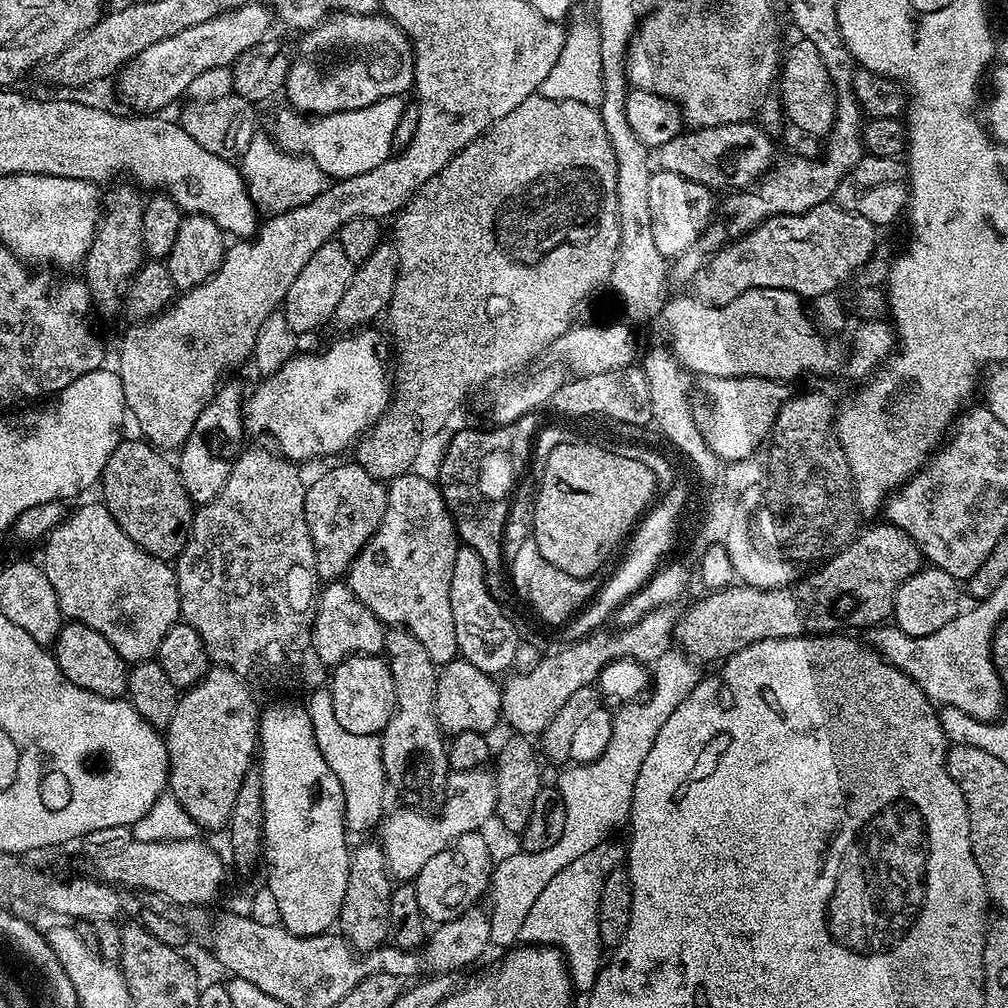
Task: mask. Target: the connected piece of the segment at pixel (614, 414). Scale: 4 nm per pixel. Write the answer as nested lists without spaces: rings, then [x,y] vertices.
[[[640,366],[606,370],[606,374],[576,376],[569,384],[568,381],[561,383],[558,391],[552,395],[550,404],[568,416],[605,416],[620,424],[644,424],[652,420],[650,386]]]

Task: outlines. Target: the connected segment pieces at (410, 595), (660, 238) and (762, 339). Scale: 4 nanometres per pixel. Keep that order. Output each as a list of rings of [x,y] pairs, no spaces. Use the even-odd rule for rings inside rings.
[[[416,470],[405,472],[404,475],[394,478],[387,485],[386,514],[382,514],[382,522],[378,526],[378,530],[368,539],[363,550],[356,555],[356,561],[348,567],[346,583],[348,589],[358,598],[358,602],[362,602],[362,606],[366,606],[371,610],[381,623],[385,626],[405,628],[410,634],[414,634],[414,638],[418,638],[418,642],[426,648],[426,654],[430,654],[432,661],[438,666],[443,666],[457,659],[458,656],[458,634],[454,634],[454,610],[450,610],[450,578],[454,575],[454,558],[458,547],[458,537],[452,516],[448,513],[448,507],[442,498],[439,487],[433,481],[431,484],[426,477],[419,476],[418,472]]]
[[[661,170],[653,171],[650,178],[650,226],[654,230],[654,246],[666,258],[680,256],[699,242],[701,236],[713,223],[713,189],[691,181],[682,174]]]
[[[755,288],[743,292],[732,302],[725,304],[706,304],[696,299],[695,295],[676,296],[667,301],[662,313],[664,328],[668,331],[667,343],[670,351],[689,373],[697,377],[707,378],[738,378],[739,376],[753,376],[781,382],[793,382],[807,372],[816,376],[828,376],[831,372],[841,371],[842,352],[836,344],[823,340],[816,333],[817,325],[806,313],[800,309],[801,297],[794,295],[790,290],[781,288]]]

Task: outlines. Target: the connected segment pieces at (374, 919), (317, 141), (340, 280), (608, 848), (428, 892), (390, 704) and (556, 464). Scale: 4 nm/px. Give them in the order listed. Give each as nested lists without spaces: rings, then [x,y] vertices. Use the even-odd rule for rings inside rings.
[[[379,843],[360,844],[357,848],[355,845],[351,849],[348,861],[346,898],[342,898],[338,928],[357,953],[373,952],[387,941],[393,887],[394,880],[388,871],[386,858]]]
[[[391,96],[365,108],[329,116],[309,118],[295,110],[287,110],[277,114],[274,136],[285,149],[307,156],[333,181],[345,180],[374,170],[374,166],[393,155],[394,130],[398,130],[398,118],[402,118],[405,107],[401,97]]]
[[[329,242],[314,250],[314,258],[310,258],[310,262],[302,266],[302,274],[294,278],[294,286],[290,286],[282,305],[284,317],[286,322],[290,322],[292,333],[312,332],[335,317],[336,307],[342,294],[346,294],[346,286],[350,286],[353,271],[354,266],[350,258],[346,258],[346,250],[342,250],[340,243]]]
[[[616,838],[603,840],[594,846],[594,850],[586,850],[586,854],[574,858],[570,866],[564,867],[545,886],[522,922],[519,943],[558,949],[568,963],[568,974],[577,993],[591,992],[600,973],[606,950],[598,934],[598,898],[602,894],[602,882],[606,882],[606,874],[621,867],[625,860],[625,845],[619,844]]]
[[[480,832],[462,834],[462,838],[455,840],[446,850],[434,854],[434,858],[422,866],[414,881],[418,906],[425,921],[433,925],[450,922],[466,910],[477,907],[487,893],[493,867],[492,848]]]
[[[383,655],[351,656],[335,665],[330,672],[330,691],[334,718],[338,718],[339,724],[345,730],[350,730],[350,734],[376,736],[383,733],[396,709],[394,678]]]
[[[579,442],[574,445],[556,446],[554,450],[550,451],[549,457],[543,460],[541,468],[544,469],[541,470],[540,476],[538,475],[539,488],[536,494],[533,530],[531,534],[534,542],[538,544],[539,553],[546,558],[546,562],[551,566],[557,567],[559,570],[564,570],[566,574],[580,577],[597,575],[597,573],[601,571],[599,568],[607,562],[608,555],[610,555],[620,543],[620,547],[625,543],[626,537],[633,531],[633,529],[635,529],[638,521],[653,503],[654,497],[658,492],[658,485],[654,474],[651,473],[649,467],[644,466],[641,462],[634,461],[631,458],[626,458],[620,454],[612,452],[611,447],[604,445],[603,448],[600,444],[585,444],[585,442]]]

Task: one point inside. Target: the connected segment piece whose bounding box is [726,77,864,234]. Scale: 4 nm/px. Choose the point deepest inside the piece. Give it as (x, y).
(795, 184)

